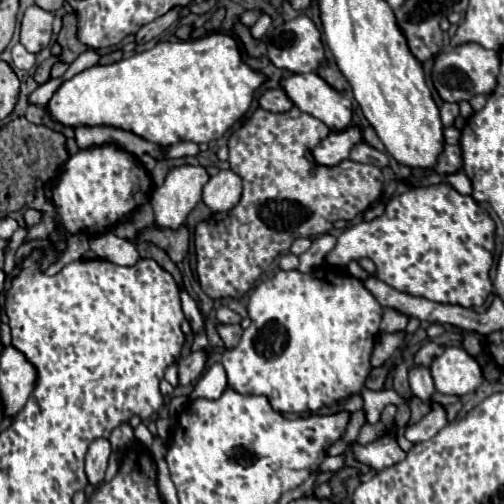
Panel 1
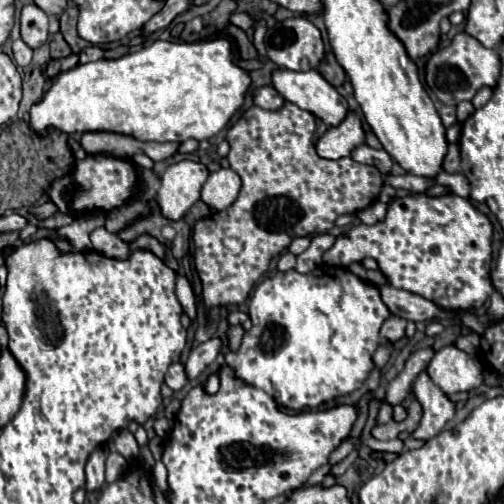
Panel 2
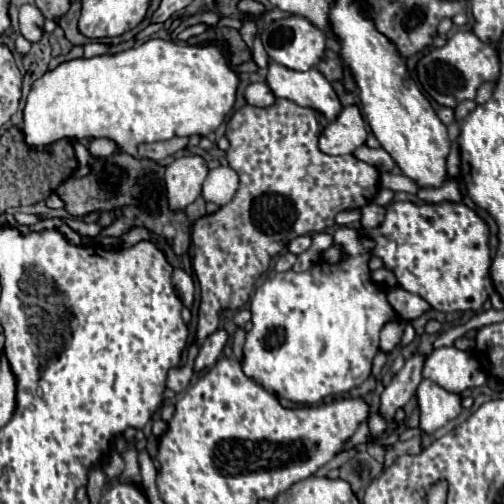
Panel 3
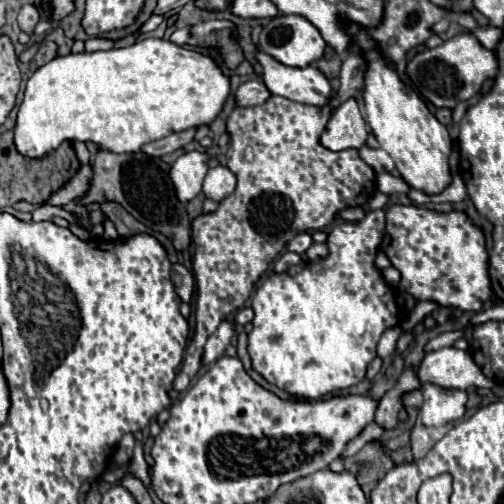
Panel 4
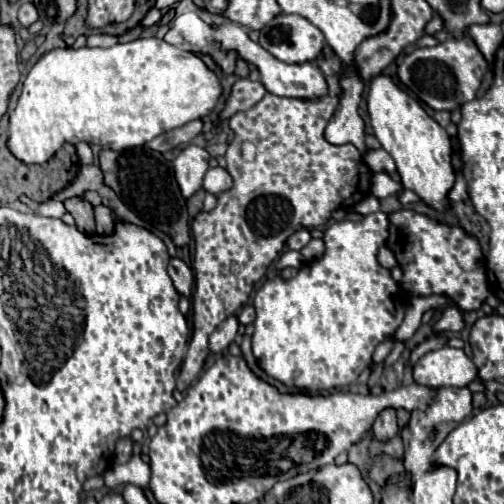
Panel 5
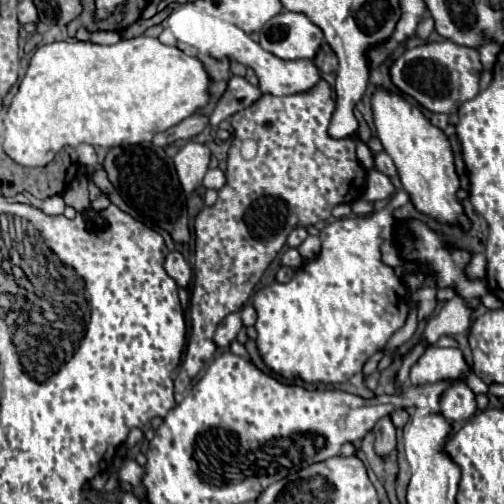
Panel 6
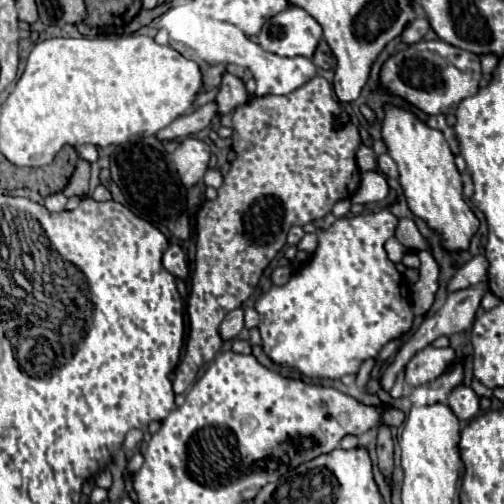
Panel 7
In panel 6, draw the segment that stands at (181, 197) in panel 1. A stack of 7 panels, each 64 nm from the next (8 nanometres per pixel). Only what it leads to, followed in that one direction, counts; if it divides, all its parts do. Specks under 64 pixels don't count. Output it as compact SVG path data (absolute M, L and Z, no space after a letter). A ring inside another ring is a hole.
M186 142L174 156L176 174L184 192L192 192L204 178L210 162L210 150L198 142Z

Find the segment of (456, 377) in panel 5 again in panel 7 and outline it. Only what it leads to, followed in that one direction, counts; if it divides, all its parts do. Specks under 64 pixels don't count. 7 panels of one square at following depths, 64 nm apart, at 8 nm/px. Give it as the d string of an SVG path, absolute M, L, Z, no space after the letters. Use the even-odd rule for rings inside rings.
M426 346L406 364L404 384L408 388L416 388L426 382L432 382L436 376L440 376L454 362L454 358L456 358L456 354L452 348Z

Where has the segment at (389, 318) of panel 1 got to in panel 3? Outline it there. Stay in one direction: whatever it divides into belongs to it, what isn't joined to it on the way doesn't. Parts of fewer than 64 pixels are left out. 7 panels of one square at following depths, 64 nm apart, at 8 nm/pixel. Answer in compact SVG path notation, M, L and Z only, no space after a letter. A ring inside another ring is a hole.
M404 322L386 324L382 328L382 334L380 334L380 352L384 352L384 354L392 352L398 346L398 342L400 342L402 332L404 332Z

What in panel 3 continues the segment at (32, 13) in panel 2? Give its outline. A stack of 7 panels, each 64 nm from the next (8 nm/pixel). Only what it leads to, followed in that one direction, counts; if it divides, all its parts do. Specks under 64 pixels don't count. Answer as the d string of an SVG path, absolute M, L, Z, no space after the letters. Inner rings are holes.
M24 4L20 8L20 32L24 38L28 38L30 42L40 40L42 24L44 24L44 16L34 4Z

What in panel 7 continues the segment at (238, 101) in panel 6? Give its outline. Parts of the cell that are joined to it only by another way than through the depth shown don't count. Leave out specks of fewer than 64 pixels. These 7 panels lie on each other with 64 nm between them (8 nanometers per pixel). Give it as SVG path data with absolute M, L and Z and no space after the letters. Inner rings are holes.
M224 72L222 74L222 82L220 82L220 90L218 90L218 96L216 96L216 102L218 102L218 114L228 114L232 112L234 108L242 106L246 102L246 90L244 90L244 84L240 78Z

